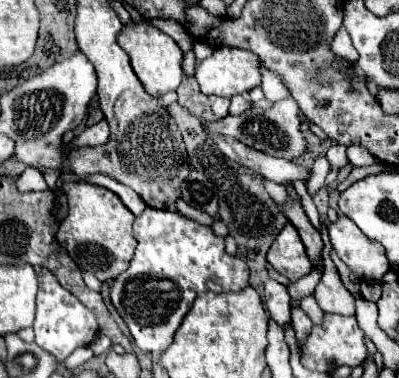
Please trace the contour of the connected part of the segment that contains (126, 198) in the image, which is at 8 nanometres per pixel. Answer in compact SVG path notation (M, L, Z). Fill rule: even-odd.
M88 176L88 178L84 178L86 182L92 182L92 184L98 184L98 186L104 186L104 188L108 188L108 190L112 190L114 194L118 194L118 198L128 206L128 210L134 214L134 216L140 216L140 212L146 208L146 204L142 202L142 198L138 198L130 188L126 188L126 186L122 186L120 182L116 182L116 180L110 180L108 176L104 178L104 176Z

